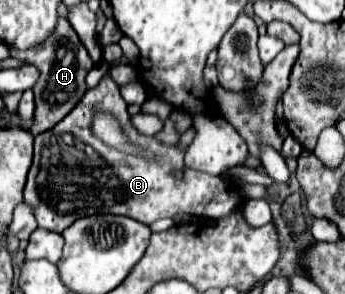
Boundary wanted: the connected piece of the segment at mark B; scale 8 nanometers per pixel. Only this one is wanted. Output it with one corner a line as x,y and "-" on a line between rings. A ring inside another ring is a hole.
105,74
61,122
35,136
35,154
25,184
25,202
33,208
39,228
61,232
77,218
101,212
129,216
143,224
151,224
159,218
171,218
177,212
215,220
241,206
243,200
229,180
185,168
185,150
179,150
177,146
163,146
161,158
157,160
143,160
109,148
91,132
91,120
99,112
113,114
123,124
127,138
151,138
141,136
131,126
127,102
121,98
119,86
109,74
-
175,168
185,172
183,180
171,176
171,170

